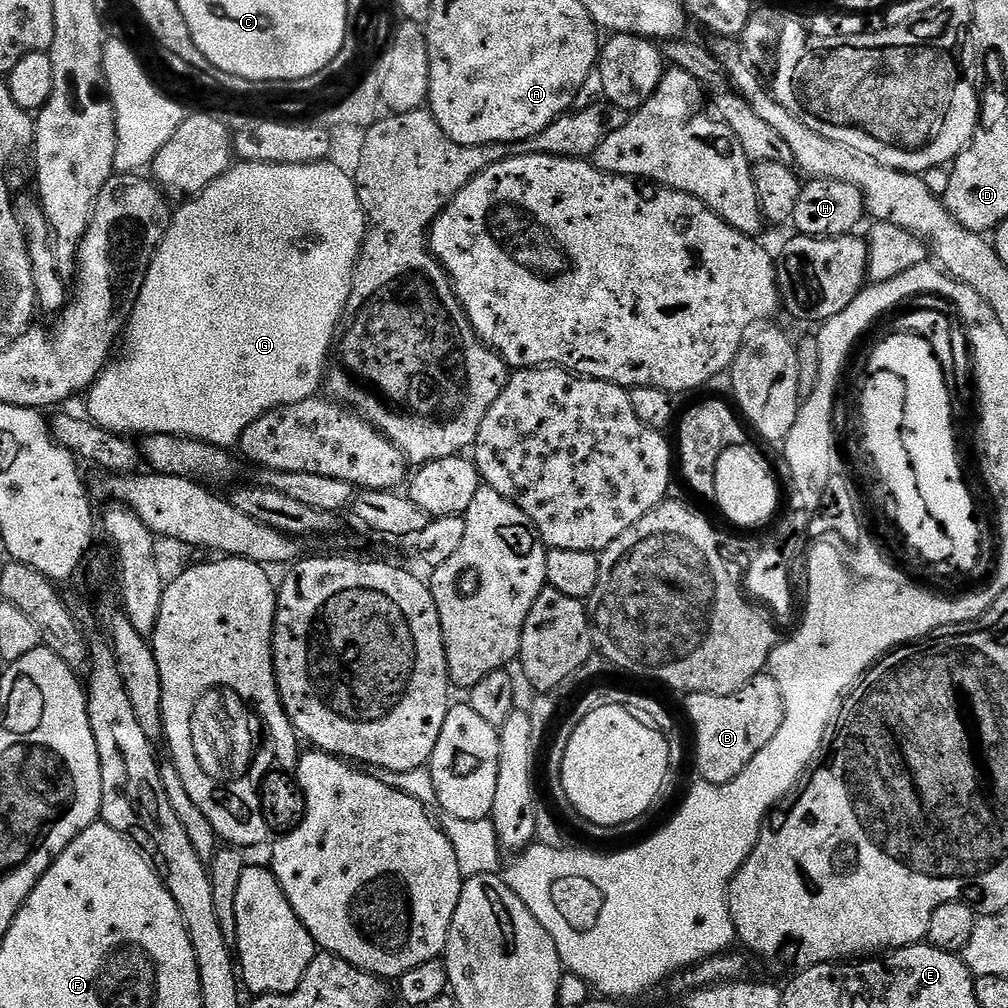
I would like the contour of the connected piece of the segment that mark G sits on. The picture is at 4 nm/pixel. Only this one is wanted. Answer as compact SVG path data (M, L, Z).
M249 160L236 162L233 163L226 174L222 174L213 184L206 186L206 190L202 190L194 197L185 199L183 203L173 211L172 223L169 224L166 234L162 238L162 242L150 262L150 270L146 274L144 285L136 299L136 305L134 306L132 315L128 318L126 339L123 341L123 344L125 343L124 361L122 361L121 364L115 364L115 362L109 363L104 371L100 373L100 377L94 381L92 387L88 389L86 393L86 399L88 399L88 412L86 411L87 419L97 424L99 428L104 428L107 432L117 433L125 438L186 436L189 440L201 440L203 444L212 444L215 448L228 450L233 446L239 445L240 435L246 430L246 426L250 426L260 416L265 416L266 413L272 412L282 406L294 406L303 400L313 399L313 397L319 393L316 392L319 388L321 391L322 385L326 380L326 365L330 359L332 337L336 334L336 328L340 325L340 319L344 313L344 307L350 298L352 275L354 274L356 263L360 257L360 247L364 245L364 235L368 233L368 220L364 217L362 202L358 198L355 179L353 179L349 173L347 176L338 165L332 163L333 162L321 162L319 164L263 164L262 162L250 162Z

